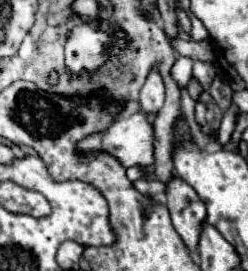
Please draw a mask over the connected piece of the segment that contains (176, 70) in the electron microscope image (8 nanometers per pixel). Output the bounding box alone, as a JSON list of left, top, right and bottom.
[171,56,194,88]

